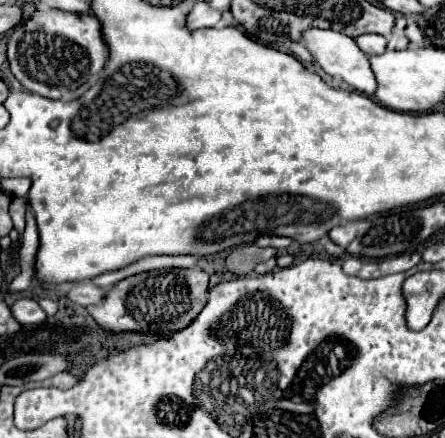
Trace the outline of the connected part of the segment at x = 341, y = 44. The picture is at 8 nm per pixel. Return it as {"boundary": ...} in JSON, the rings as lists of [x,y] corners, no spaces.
{"boundary":[[[308,29],[304,31],[304,45],[312,53],[312,57],[322,65],[322,69],[328,75],[340,75],[350,87],[358,89],[364,95],[374,95],[376,91],[376,77],[372,73],[372,67],[368,63],[368,55],[356,45],[354,39],[346,37],[344,33],[338,31],[322,31],[322,29]]]}

